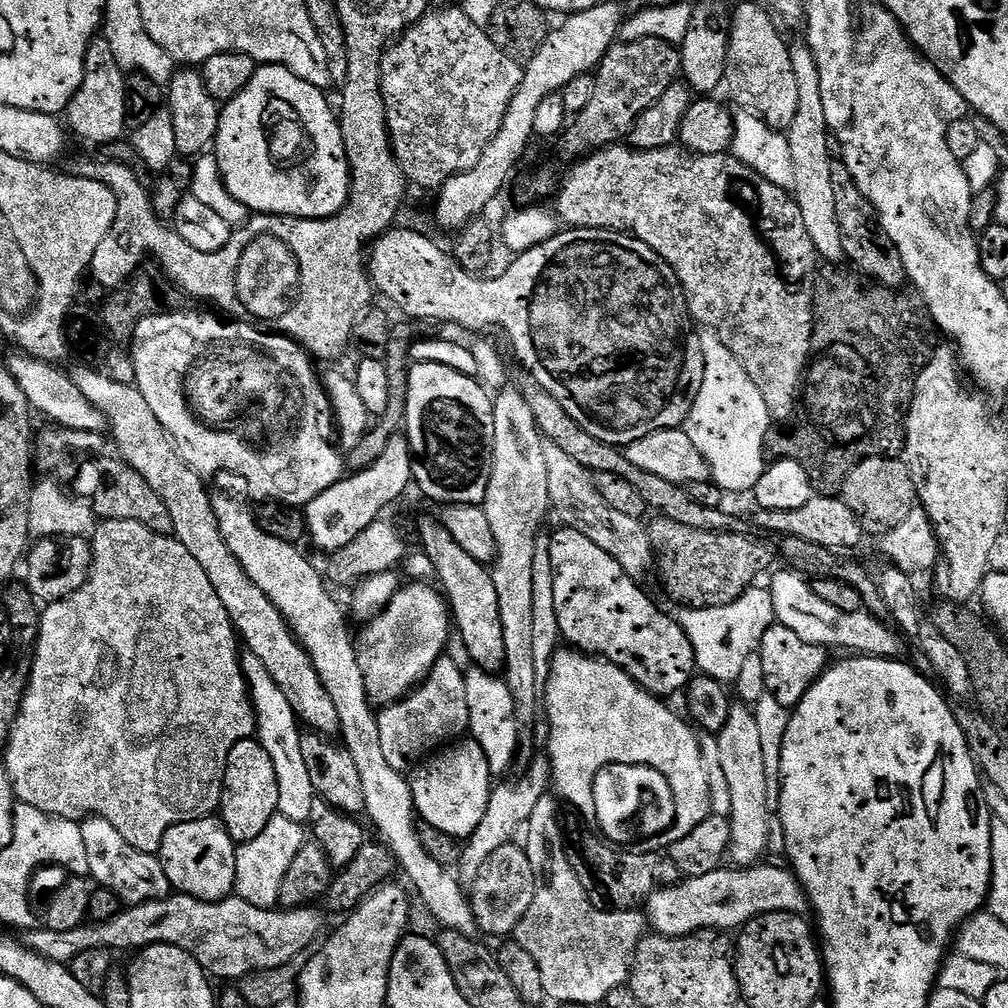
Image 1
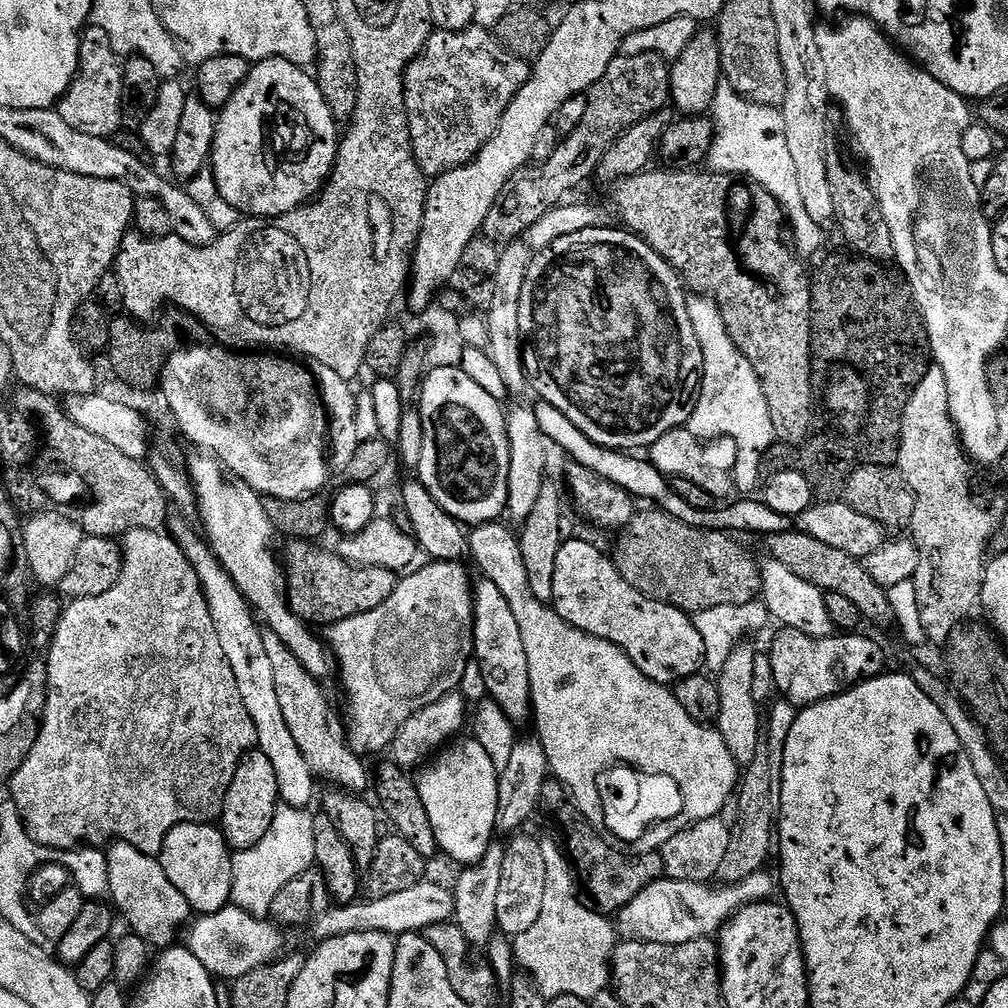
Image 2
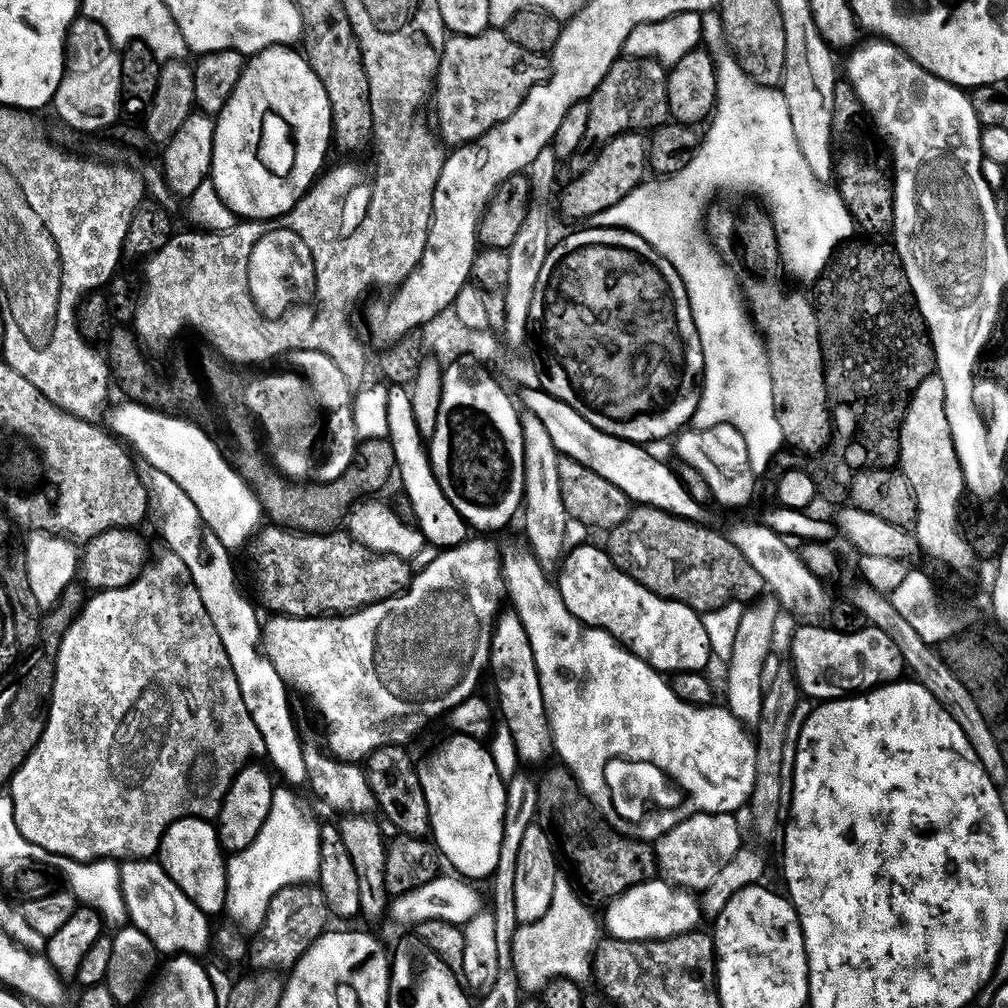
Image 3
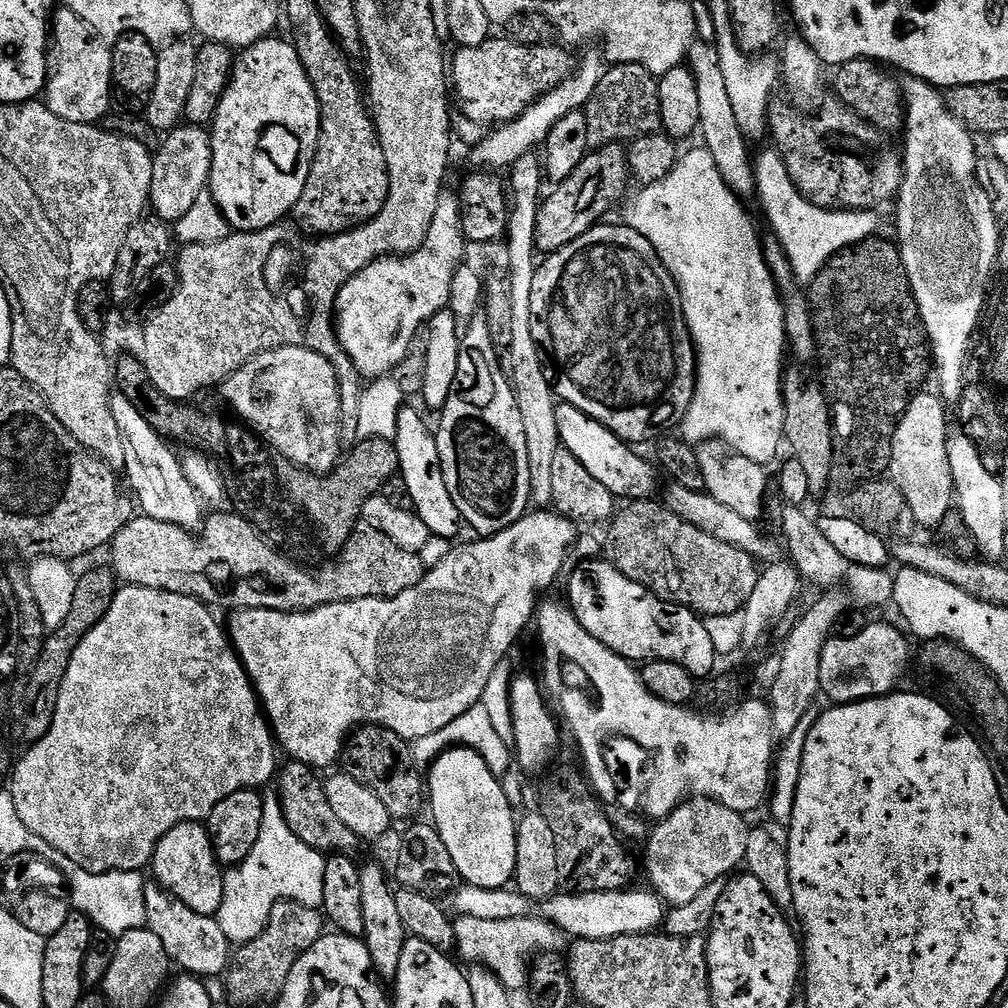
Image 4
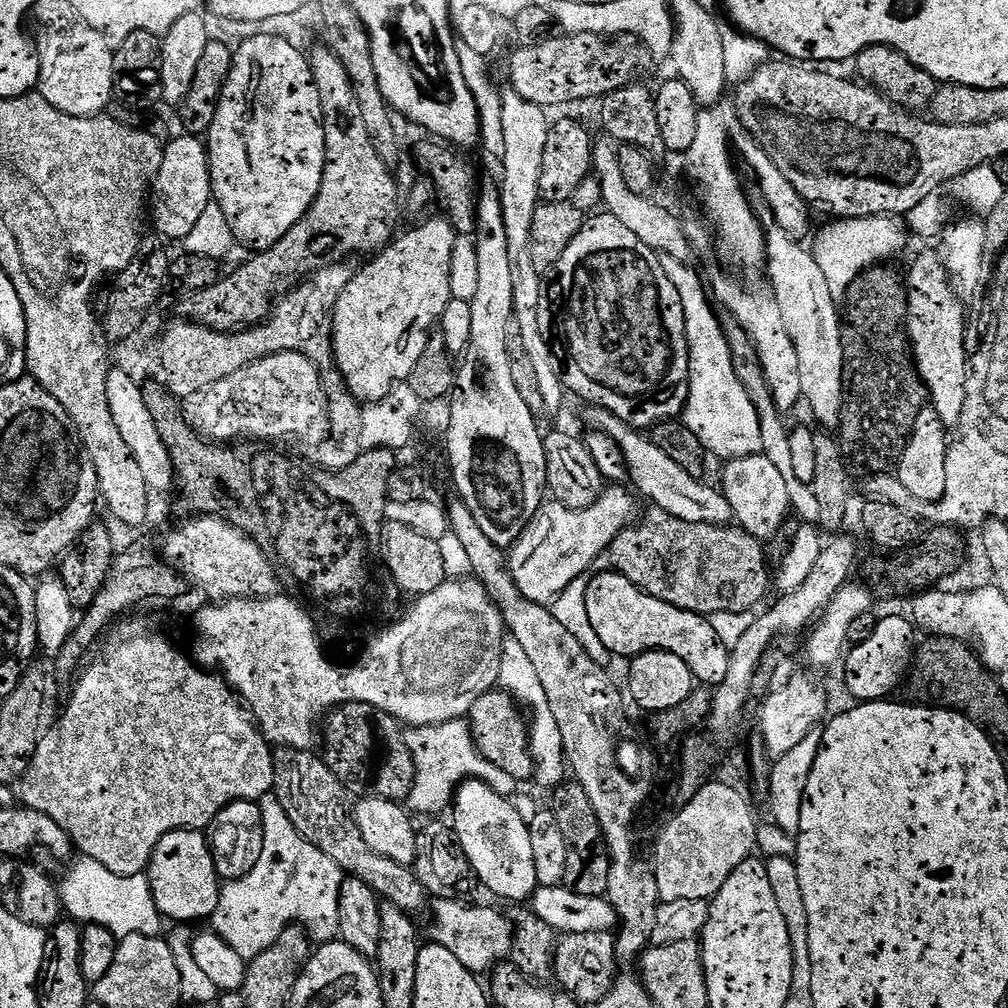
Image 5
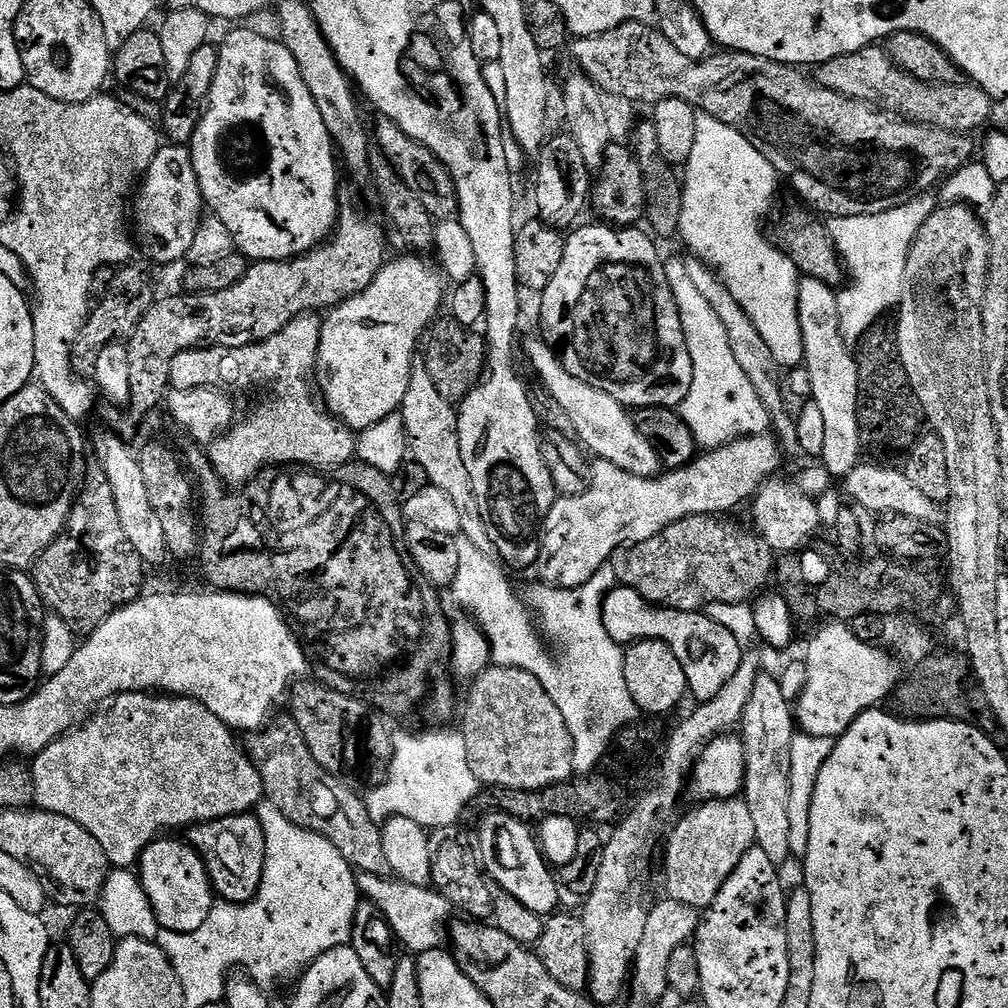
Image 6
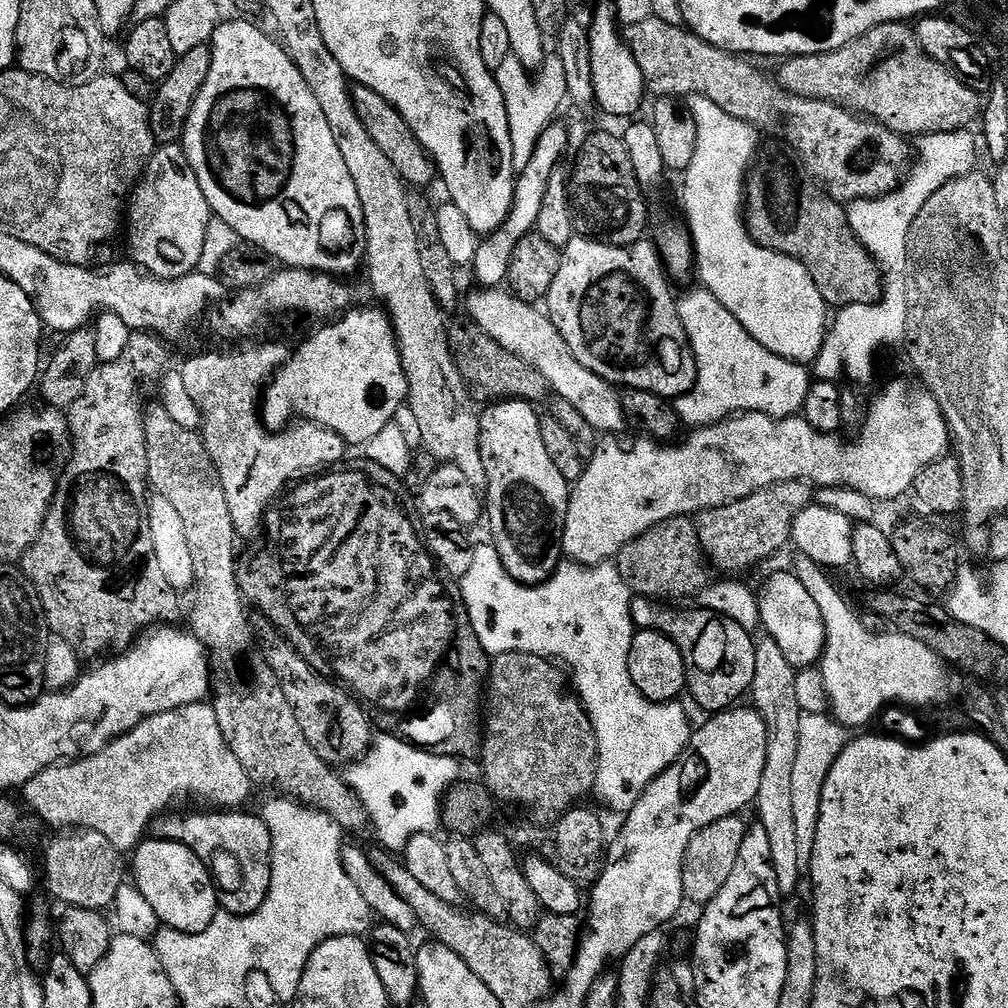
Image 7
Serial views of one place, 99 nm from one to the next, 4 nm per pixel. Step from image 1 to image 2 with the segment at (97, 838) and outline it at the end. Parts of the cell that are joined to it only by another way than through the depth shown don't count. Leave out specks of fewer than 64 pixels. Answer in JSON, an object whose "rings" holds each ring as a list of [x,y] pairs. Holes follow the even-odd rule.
{"rings":[[[116,842],[113,845],[106,852],[108,890],[115,911],[119,915],[121,912],[128,919],[128,924],[132,927],[129,929],[135,935],[148,938],[151,937],[151,932],[168,932],[179,924],[187,925],[190,920],[188,900],[180,893],[178,886],[174,886],[170,878],[166,878],[166,870],[160,865],[159,859],[147,851],[135,848],[133,844]]]}

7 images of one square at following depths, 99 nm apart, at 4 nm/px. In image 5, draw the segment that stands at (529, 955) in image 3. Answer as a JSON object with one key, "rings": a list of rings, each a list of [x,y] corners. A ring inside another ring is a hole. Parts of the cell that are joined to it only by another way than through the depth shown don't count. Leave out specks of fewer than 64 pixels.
{"rings":[[[435,899],[430,906],[432,908],[432,924],[430,926],[429,939],[457,958],[462,966],[466,966],[473,974],[487,973],[494,965],[505,961],[512,950],[512,925],[511,921],[496,910],[486,906],[470,906],[459,900]]]}

